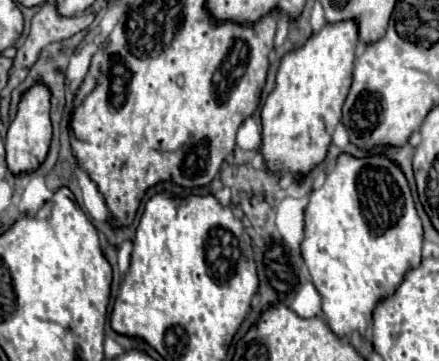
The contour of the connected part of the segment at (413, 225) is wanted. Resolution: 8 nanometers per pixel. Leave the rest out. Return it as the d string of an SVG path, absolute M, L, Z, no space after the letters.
M340 154L332 172L326 174L324 186L310 194L304 214L306 226L302 258L310 270L316 290L322 296L324 320L336 336L350 336L352 332L364 336L372 322L374 308L396 292L408 270L420 266L422 222L416 214L408 182L402 170L384 156L352 158L348 154Z

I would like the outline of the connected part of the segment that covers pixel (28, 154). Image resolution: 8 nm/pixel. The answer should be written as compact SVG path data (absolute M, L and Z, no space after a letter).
M42 84L32 86L20 100L16 118L10 124L8 134L6 134L6 164L14 176L32 174L36 168L42 166L42 162L48 154L48 148L50 148L50 140L52 140L52 124L50 124L48 112L50 112L48 88L44 88Z

